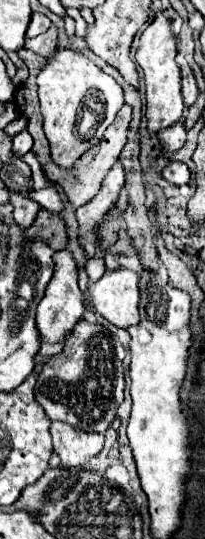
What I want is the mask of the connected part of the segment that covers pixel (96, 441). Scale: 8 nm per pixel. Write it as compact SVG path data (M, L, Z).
M54 422L50 426L50 434L54 454L62 458L62 466L80 466L84 460L98 456L104 446L104 434L76 430L64 422Z

